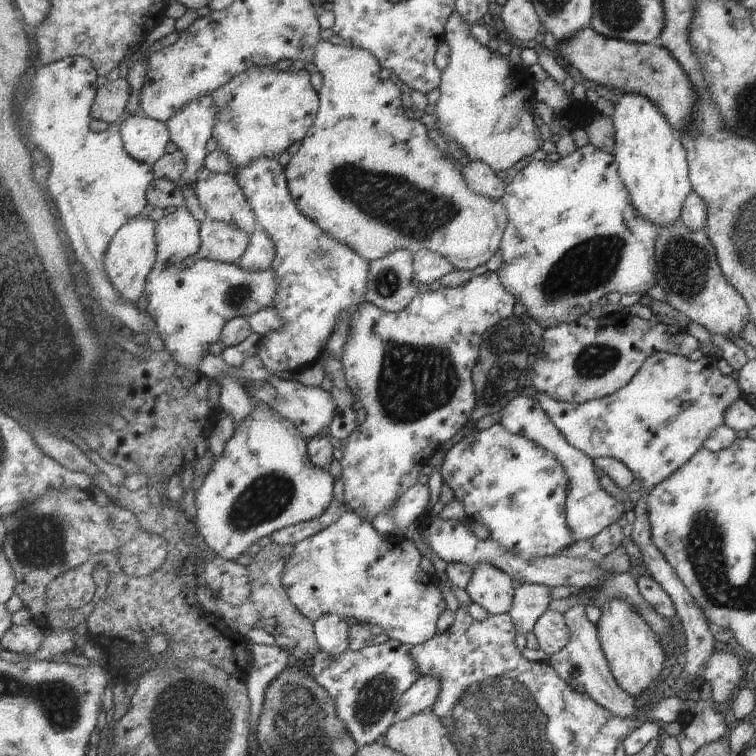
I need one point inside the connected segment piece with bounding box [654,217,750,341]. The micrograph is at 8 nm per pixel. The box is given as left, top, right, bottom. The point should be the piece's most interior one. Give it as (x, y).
(686, 269)

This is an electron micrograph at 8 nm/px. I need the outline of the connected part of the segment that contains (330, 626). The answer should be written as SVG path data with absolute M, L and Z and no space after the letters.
M339 613L323 615L315 620L314 629L321 649L338 655L350 649L350 626Z

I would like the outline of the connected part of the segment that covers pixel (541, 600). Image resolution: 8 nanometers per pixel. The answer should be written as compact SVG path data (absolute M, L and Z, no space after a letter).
M533 583L517 584L509 616L514 620L518 632L525 635L533 631L541 615L550 608L552 601L551 587Z

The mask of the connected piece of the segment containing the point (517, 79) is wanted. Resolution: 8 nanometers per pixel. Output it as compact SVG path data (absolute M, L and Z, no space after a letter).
M457 12L450 16L447 23L445 40L450 46L450 62L442 70L440 87L443 96L437 104L437 114L443 132L449 134L449 137L445 136L447 142L461 157L469 156L469 160L485 161L495 172L507 172L523 158L539 152L544 141L540 127L535 124L539 100L526 69L512 66L507 57L499 56L499 53L491 52L489 47L477 42L471 33L471 25Z

